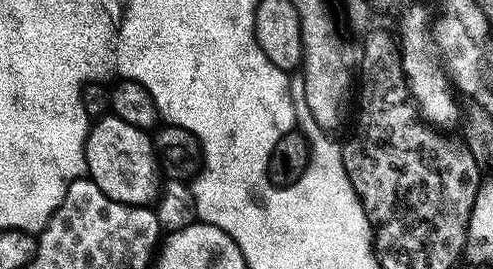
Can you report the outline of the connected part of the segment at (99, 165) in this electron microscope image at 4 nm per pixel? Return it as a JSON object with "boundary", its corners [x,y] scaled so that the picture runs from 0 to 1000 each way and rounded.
{"boundary":[[[229,424],[201,431],[183,465],[183,491],[174,506],[174,632],[181,665],[191,669],[195,691],[203,691],[211,721],[219,721],[219,736],[245,758],[296,766],[323,721],[325,628],[310,517],[290,480],[260,468],[260,454]]]}

